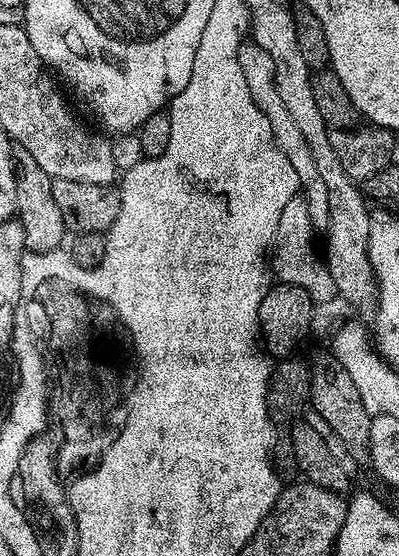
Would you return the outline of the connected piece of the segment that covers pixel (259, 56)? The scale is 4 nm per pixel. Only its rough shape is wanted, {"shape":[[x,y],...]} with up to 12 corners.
{"shape":[[239,46],[241,74],[281,154],[311,225],[329,226],[329,194],[301,129],[277,94],[273,58]]}

